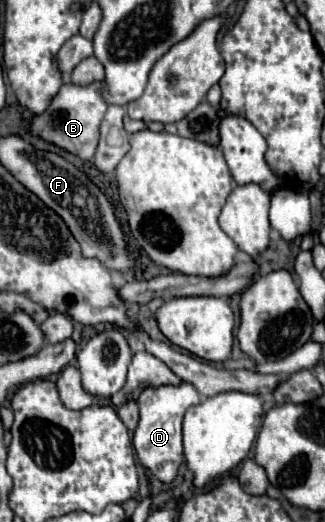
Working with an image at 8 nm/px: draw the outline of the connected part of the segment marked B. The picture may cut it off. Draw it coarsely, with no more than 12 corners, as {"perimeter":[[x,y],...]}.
{"perimeter":[[68,84],[42,114],[34,136],[92,160],[108,104],[100,84]]}

